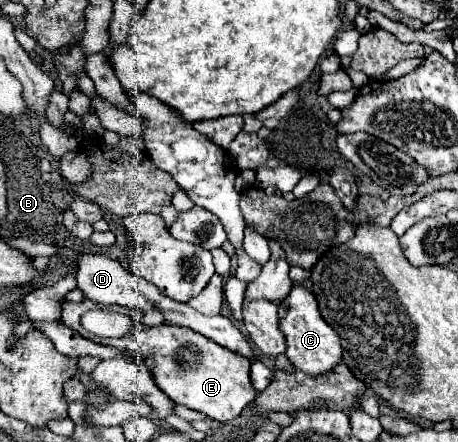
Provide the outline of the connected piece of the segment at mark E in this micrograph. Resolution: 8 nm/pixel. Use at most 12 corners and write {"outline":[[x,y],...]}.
{"outline":[[92,301],[62,307],[82,337],[128,349],[180,405],[232,421],[254,403],[252,361],[188,329],[148,327],[120,339],[86,331]]}

